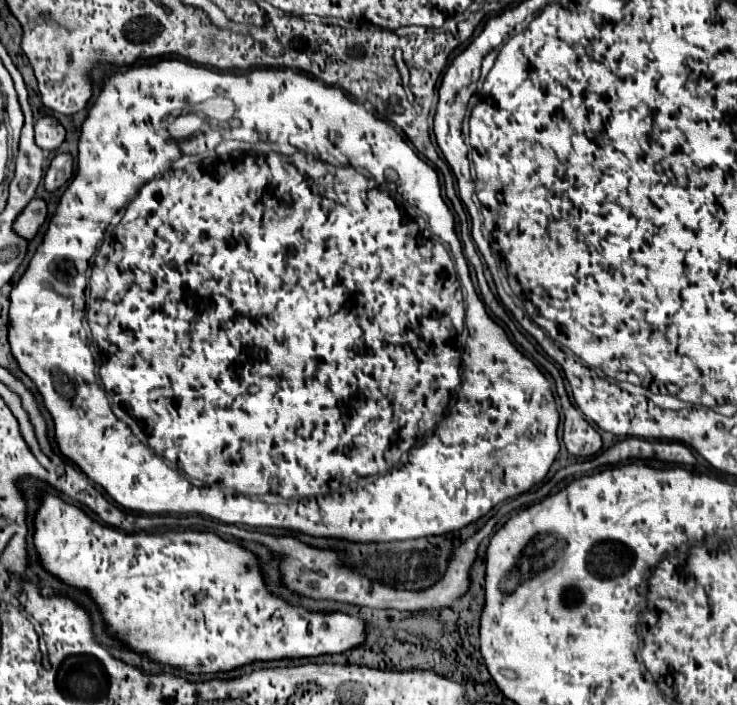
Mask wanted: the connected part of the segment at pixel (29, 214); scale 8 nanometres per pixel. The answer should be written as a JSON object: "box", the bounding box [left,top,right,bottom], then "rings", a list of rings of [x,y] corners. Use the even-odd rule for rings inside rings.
{"box":[13,198,47,240],"rings":[[[33,198],[25,210],[15,218],[13,222],[13,232],[25,240],[31,240],[39,226],[45,222],[47,218],[47,204],[41,198]]]}

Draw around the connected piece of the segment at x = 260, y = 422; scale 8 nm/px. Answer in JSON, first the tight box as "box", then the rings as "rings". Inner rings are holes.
{"box":[10,58,559,542],"rings":[[[175,58],[131,66],[125,72],[115,70],[103,78],[101,92],[81,126],[77,174],[63,192],[43,234],[41,246],[10,292],[11,352],[19,368],[35,382],[39,394],[43,396],[45,408],[51,412],[55,422],[55,440],[61,452],[127,510],[145,514],[203,514],[235,526],[285,528],[317,538],[345,538],[353,542],[391,542],[461,530],[485,516],[495,504],[527,492],[547,476],[555,456],[559,454],[559,412],[547,378],[515,348],[503,328],[489,318],[485,304],[477,296],[469,278],[469,266],[455,234],[455,216],[443,204],[445,200],[441,198],[437,172],[415,154],[415,150],[391,124],[375,118],[373,112],[359,102],[353,102],[341,90],[329,88],[307,74],[290,68],[263,67],[236,74],[201,68]],[[213,94],[223,94],[237,106],[233,120],[215,128],[219,138],[211,140],[213,144],[219,142],[221,136],[235,136],[236,151],[233,154],[257,152],[251,147],[253,142],[240,140],[259,140],[270,147],[274,147],[276,142],[289,142],[299,152],[293,156],[257,152],[261,156],[246,155],[237,161],[230,158],[230,162],[225,156],[225,160],[215,162],[213,168],[207,168],[207,164],[195,164],[193,172],[173,170],[173,174],[157,174],[157,162],[173,164],[181,156],[181,148],[165,130],[171,116],[175,116],[175,112],[189,112],[189,108]],[[329,162],[349,162],[349,166],[331,166]],[[95,252],[97,256],[89,278],[91,304],[87,310],[87,268]],[[467,330],[469,338],[461,366],[459,338],[461,332]],[[459,372],[463,382],[457,392],[457,402],[445,414],[451,392],[459,386]],[[109,402],[123,410],[119,412],[119,418],[111,410]],[[183,472],[189,478],[201,480],[203,486],[193,486]]]}

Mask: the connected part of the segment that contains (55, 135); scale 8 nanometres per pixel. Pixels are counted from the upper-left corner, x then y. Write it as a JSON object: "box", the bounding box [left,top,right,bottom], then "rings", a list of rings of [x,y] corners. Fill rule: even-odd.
{"box":[35,116,65,152],"rings":[[[45,116],[39,122],[35,122],[35,144],[41,150],[53,152],[61,146],[63,140],[65,140],[65,128],[55,118]]]}

